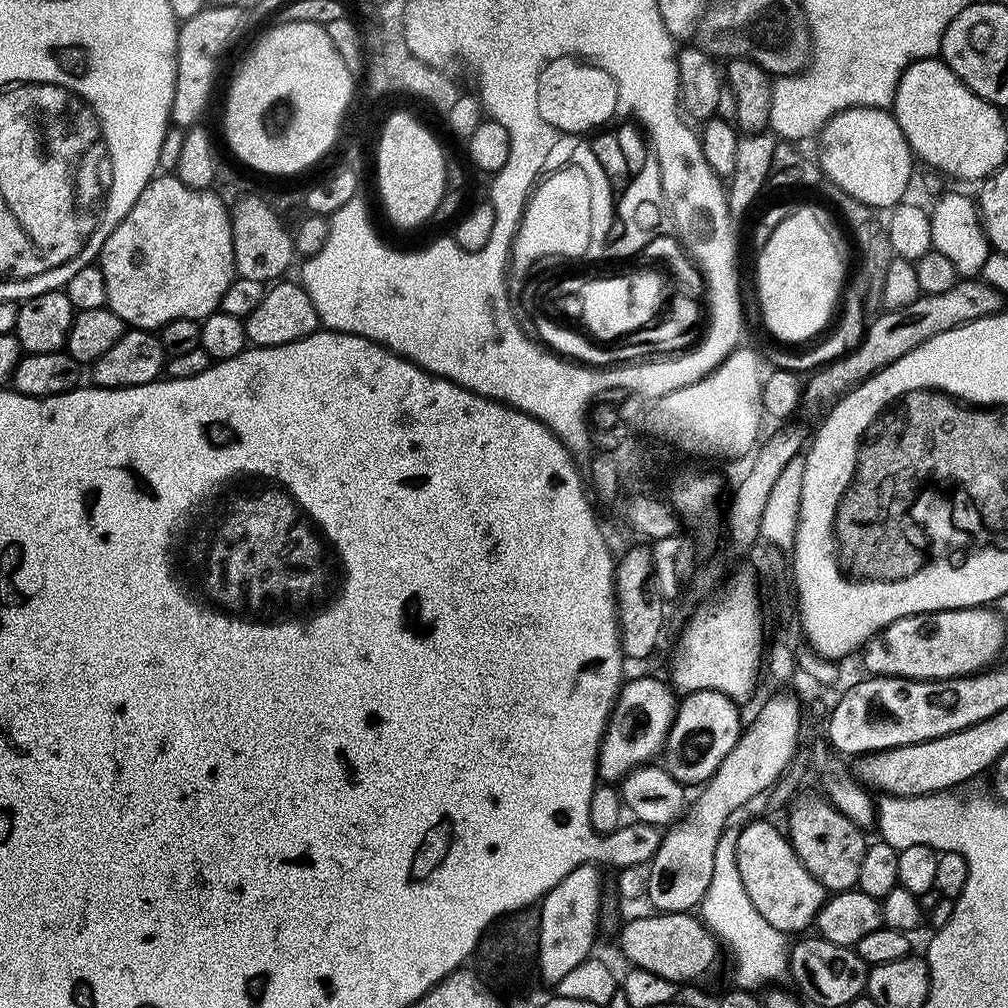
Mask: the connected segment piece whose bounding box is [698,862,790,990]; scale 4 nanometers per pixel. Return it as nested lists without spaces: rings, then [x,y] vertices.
[[[718,862],[714,866],[713,880],[698,905],[698,912],[717,941],[732,951],[732,964],[736,967],[732,976],[740,983],[737,985],[752,990],[755,984],[768,986],[789,975],[789,937],[774,930],[774,926],[770,926],[770,922],[766,922],[766,918],[754,910],[754,902],[750,902],[750,894],[746,894],[746,886],[742,886],[735,863]]]

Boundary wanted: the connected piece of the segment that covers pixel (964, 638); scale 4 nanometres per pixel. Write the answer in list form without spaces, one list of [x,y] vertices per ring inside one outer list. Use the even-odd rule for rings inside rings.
[[[988,606],[951,608],[945,612],[923,612],[898,618],[869,638],[862,648],[865,673],[874,676],[904,676],[907,680],[954,680],[987,669],[1004,644],[1004,619]]]

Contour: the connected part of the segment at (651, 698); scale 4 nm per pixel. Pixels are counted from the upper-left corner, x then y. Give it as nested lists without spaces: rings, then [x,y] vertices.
[[[636,676],[621,683],[596,755],[596,771],[601,781],[618,782],[632,769],[661,755],[668,725],[678,707],[677,693],[665,681],[664,684],[652,676]]]

